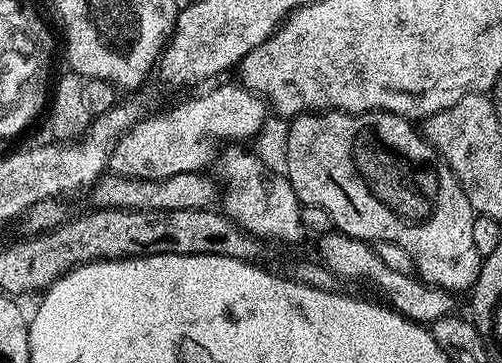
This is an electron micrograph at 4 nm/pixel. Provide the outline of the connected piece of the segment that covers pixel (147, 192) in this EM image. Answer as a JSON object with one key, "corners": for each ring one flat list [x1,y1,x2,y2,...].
{"corners":[[107,172,92,187,93,205,108,210,208,210,219,201,220,186,207,176,204,172,180,172,180,176,152,181]]}

